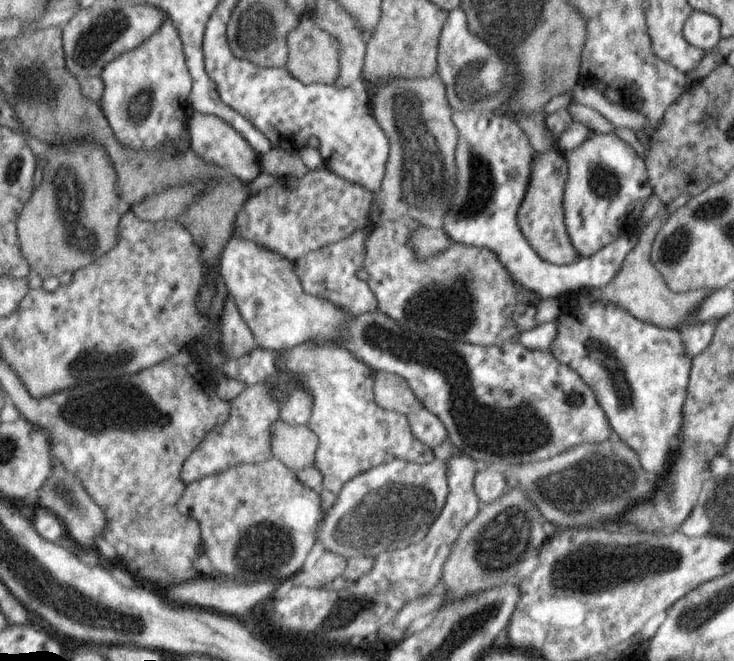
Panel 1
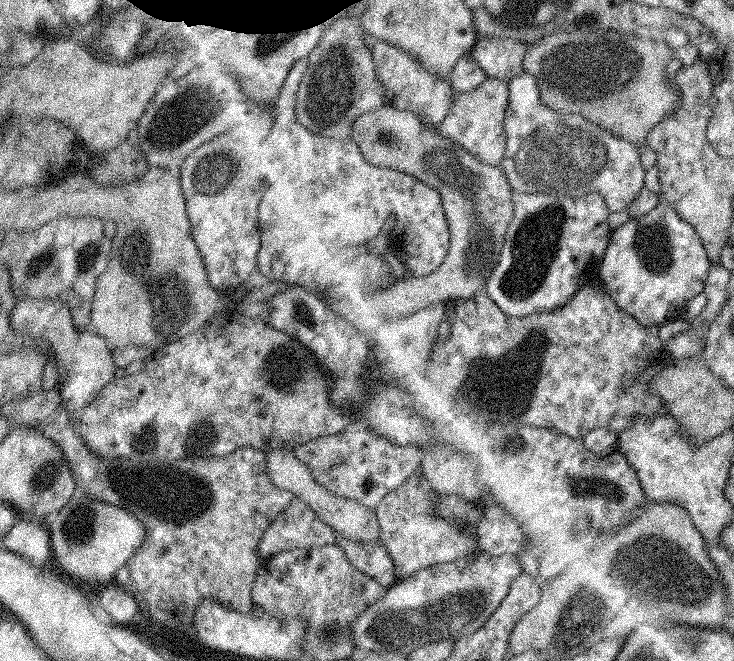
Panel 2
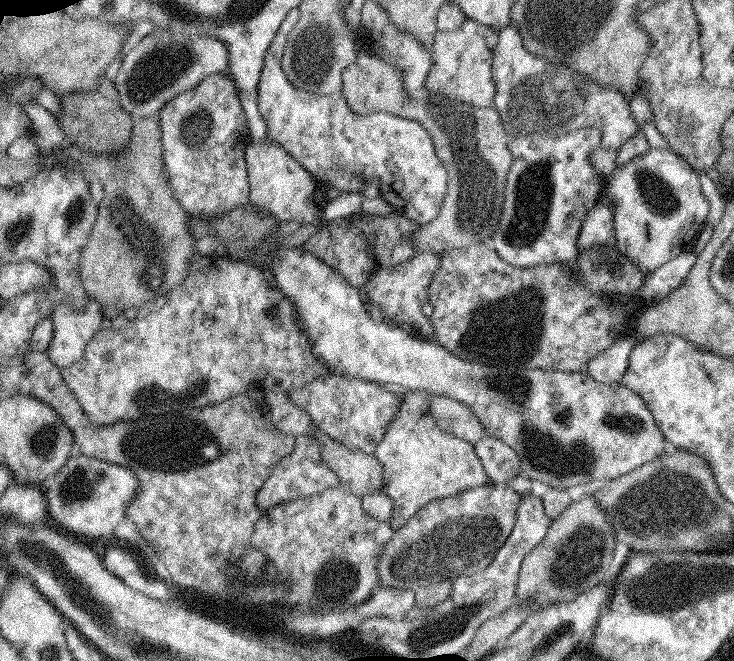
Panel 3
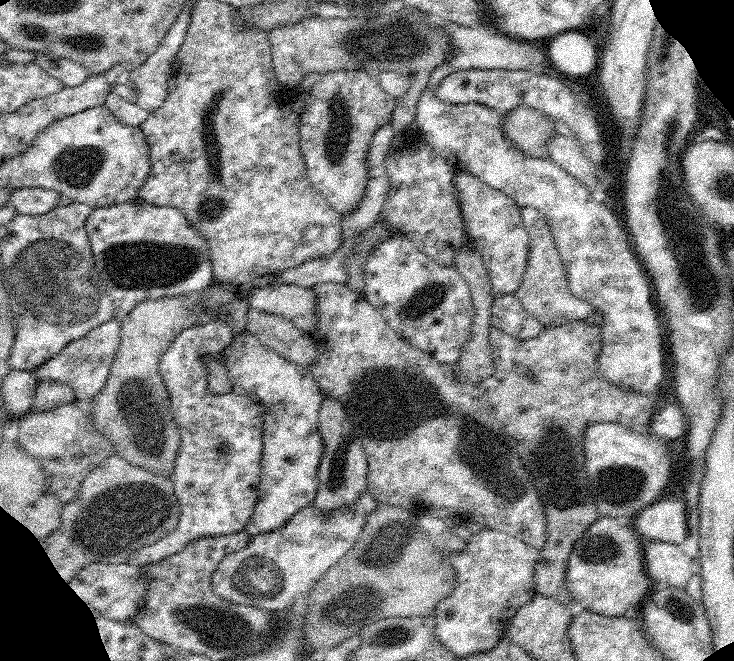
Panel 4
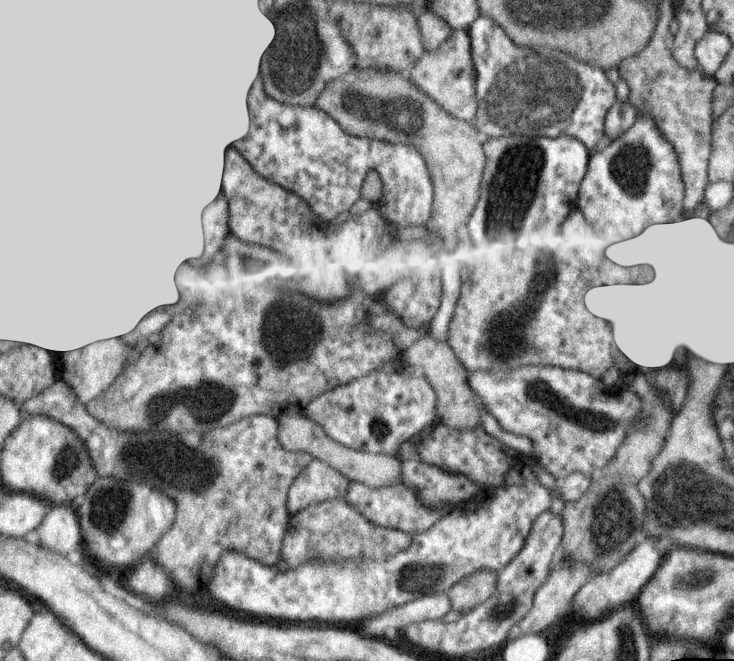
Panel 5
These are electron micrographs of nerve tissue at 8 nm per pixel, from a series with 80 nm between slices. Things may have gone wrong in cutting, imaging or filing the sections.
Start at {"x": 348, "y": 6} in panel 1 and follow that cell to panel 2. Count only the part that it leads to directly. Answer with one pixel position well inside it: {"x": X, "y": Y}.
{"x": 428, "y": 18}

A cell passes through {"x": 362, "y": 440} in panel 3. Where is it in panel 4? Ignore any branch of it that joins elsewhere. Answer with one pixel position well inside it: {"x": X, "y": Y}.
{"x": 429, "y": 304}

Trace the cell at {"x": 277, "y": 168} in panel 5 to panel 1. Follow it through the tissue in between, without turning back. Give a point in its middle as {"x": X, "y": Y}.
{"x": 285, "y": 111}

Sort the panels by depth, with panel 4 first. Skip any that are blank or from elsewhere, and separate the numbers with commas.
4, 5, 2, 3, 1

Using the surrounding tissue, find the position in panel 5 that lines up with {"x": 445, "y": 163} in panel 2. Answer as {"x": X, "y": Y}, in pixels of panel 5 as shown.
{"x": 413, "y": 119}

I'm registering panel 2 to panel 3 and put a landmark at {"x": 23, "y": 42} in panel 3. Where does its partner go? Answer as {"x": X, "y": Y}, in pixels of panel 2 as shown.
{"x": 43, "y": 86}

